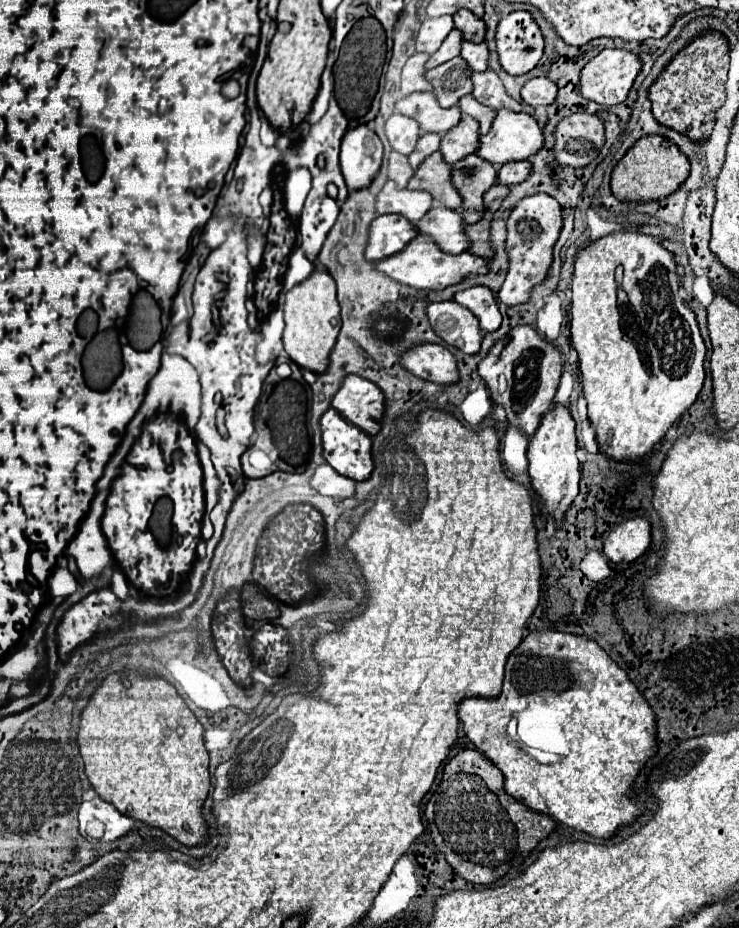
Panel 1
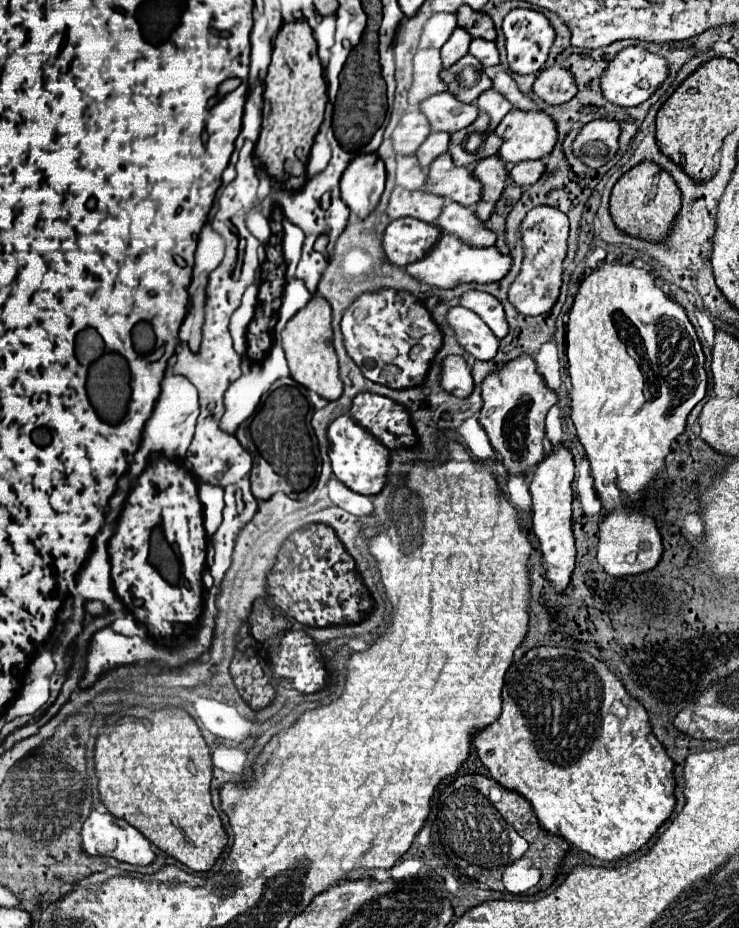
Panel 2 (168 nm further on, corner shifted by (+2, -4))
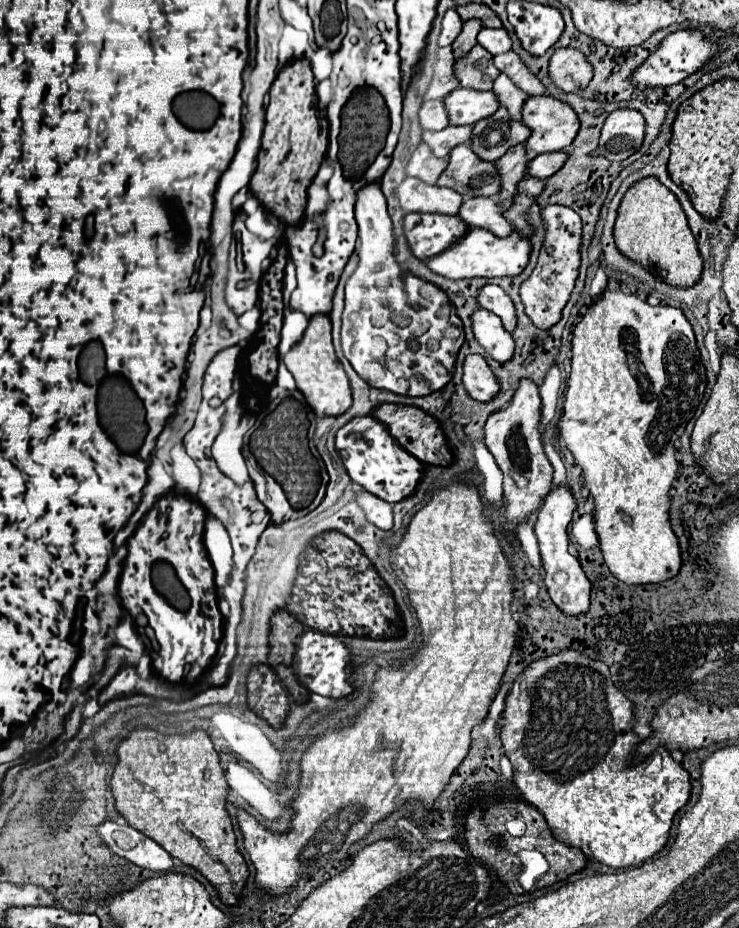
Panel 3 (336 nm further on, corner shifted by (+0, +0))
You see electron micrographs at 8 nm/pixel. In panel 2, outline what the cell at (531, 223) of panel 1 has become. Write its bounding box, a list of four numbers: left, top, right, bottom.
[508,207,568,317]

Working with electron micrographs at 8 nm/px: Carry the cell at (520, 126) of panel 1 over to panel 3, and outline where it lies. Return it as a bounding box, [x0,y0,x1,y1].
[522,95,578,153]

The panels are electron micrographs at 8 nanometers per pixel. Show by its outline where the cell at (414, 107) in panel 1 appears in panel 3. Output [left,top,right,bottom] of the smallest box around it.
[444,87,500,125]

